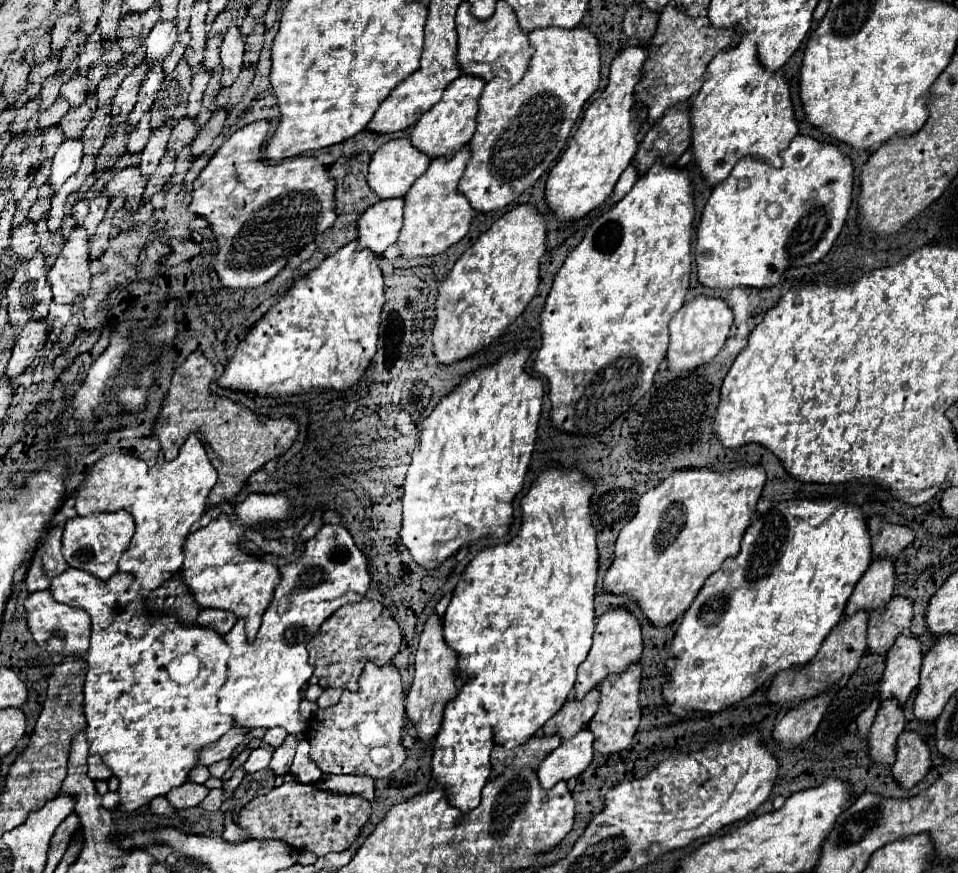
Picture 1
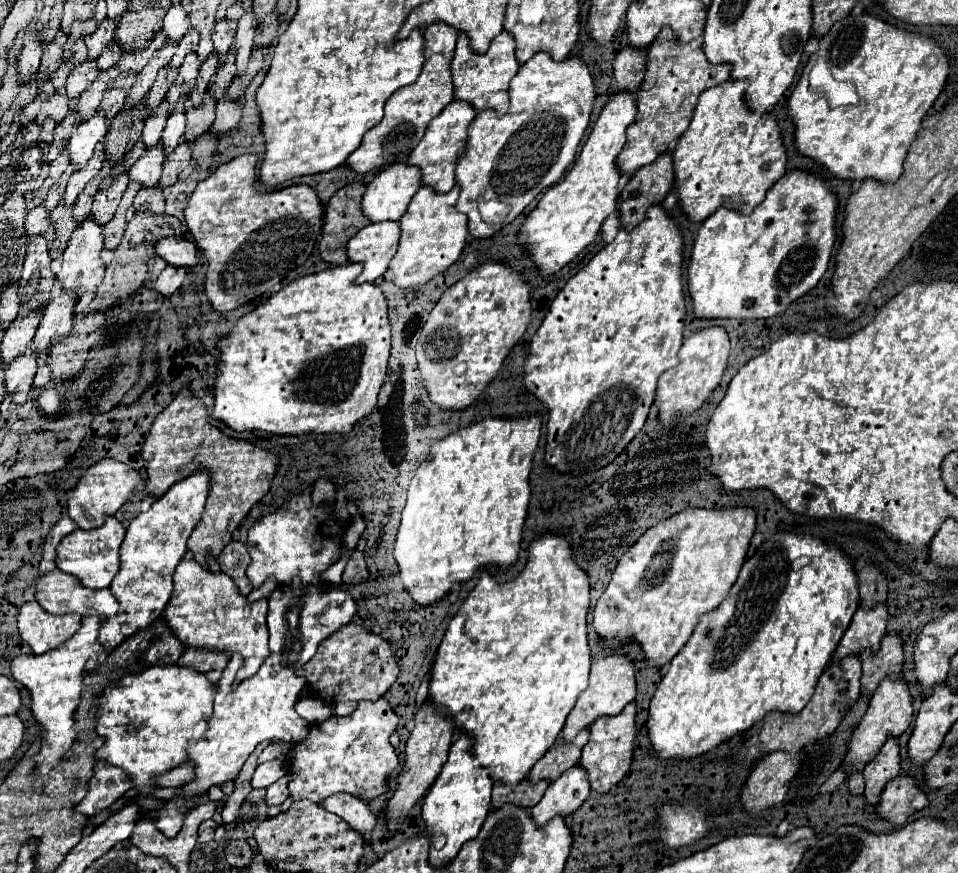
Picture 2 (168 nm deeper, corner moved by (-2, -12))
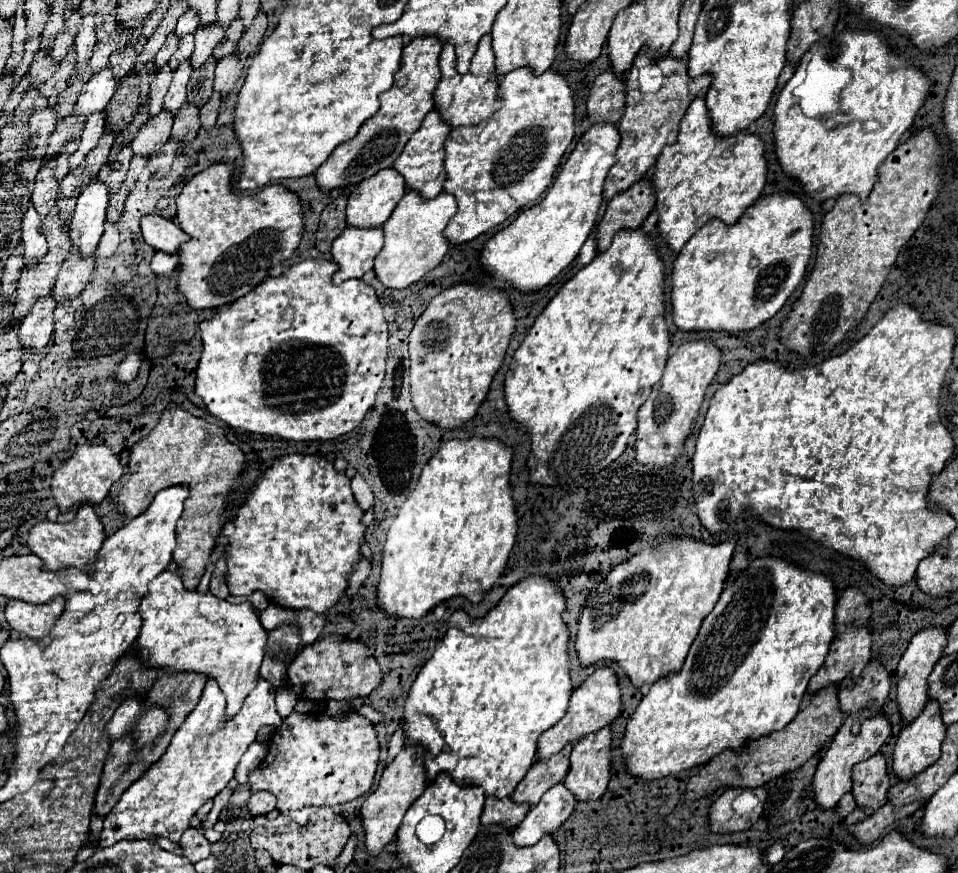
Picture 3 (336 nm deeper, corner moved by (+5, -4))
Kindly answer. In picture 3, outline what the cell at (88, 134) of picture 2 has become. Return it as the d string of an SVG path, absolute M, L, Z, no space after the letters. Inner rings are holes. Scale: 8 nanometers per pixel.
M104 68L102 72L94 74L82 88L80 96L78 96L78 102L76 102L76 118L86 124L88 116L94 114L94 112L102 112L110 98L114 96L114 90L116 90L116 80L114 80L114 74L108 68Z

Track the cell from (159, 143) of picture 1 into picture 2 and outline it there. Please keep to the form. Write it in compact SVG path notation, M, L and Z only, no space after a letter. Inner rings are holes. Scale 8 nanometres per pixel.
M183 96L175 104L171 116L167 118L167 124L165 124L165 130L163 130L163 138L161 138L163 148L165 148L167 154L171 154L177 148L177 144L181 142L181 136L185 132L185 120L187 120L185 118L185 108L187 108L185 102L187 102L187 96Z

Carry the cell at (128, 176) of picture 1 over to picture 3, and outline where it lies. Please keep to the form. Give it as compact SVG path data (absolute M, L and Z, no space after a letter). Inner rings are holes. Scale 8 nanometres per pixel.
M160 112L158 116L150 118L140 132L136 134L136 138L132 140L130 148L134 154L156 154L170 138L170 130L172 130L172 114L168 112Z

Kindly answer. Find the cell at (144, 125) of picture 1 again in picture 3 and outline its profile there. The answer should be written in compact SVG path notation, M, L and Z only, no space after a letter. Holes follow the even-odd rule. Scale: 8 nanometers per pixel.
M162 66L158 72L156 72L156 76L154 76L154 80L152 80L152 86L150 86L150 104L148 104L148 112L150 112L150 116L156 116L156 114L160 114L162 112L162 100L164 100L164 96L166 96L166 92L168 92L168 86L170 86L170 80L172 80L172 72L170 72L170 68L168 66Z

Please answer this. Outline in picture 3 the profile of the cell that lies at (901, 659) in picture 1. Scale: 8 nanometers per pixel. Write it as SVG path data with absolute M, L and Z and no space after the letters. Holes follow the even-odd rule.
M862 710L862 712L856 712L856 716L848 716L844 720L844 724L840 726L840 730L832 738L830 746L826 748L826 752L822 756L822 762L818 764L814 780L812 780L816 802L822 808L834 808L838 804L838 800L842 798L842 794L846 794L846 792L852 790L852 766L856 762L866 760L872 754L876 754L880 750L880 746L886 742L886 738L890 736L890 732L892 732L892 726L890 726L890 720L884 714L884 710L880 710L876 716L868 716L868 718L866 718L866 712ZM856 720L862 720L858 734L852 732L852 724Z

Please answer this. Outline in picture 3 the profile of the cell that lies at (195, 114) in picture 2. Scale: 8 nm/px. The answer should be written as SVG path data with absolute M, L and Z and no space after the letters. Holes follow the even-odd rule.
M210 56L210 60L206 60L198 70L192 72L190 82L186 86L186 94L188 94L190 104L202 106L204 102L210 100L212 80L214 80L214 66L216 66L216 58Z

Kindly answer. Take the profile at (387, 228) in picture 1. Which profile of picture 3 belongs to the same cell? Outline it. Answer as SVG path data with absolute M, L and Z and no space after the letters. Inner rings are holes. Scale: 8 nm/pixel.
M348 226L332 244L332 258L340 266L334 274L334 284L342 284L348 278L362 278L368 270L372 270L382 244L382 228Z

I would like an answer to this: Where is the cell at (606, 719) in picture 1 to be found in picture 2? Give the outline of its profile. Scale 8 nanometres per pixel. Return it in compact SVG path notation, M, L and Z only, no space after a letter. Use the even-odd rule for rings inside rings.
M635 702L627 704L625 710L617 716L601 716L593 726L591 726L591 736L589 742L583 748L581 756L581 768L587 770L589 774L589 786L597 794L609 792L613 786L621 782L621 778L627 774L631 766L631 754L633 754L633 742L635 742Z

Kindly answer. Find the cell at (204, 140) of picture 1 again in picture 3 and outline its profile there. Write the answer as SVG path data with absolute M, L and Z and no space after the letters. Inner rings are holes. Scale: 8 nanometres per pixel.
M230 54L230 56L222 58L222 60L216 64L214 92L220 92L222 98L226 98L226 96L234 90L240 74L242 74L242 64L240 64L238 54Z

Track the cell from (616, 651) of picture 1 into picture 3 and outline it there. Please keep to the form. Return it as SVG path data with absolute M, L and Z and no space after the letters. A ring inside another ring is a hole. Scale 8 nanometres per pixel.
M596 666L596 670L582 682L582 686L578 686L574 690L570 706L568 706L564 718L540 736L540 740L538 740L538 758L550 758L552 754L560 752L564 748L564 744L568 744L568 742L574 744L582 736L604 728L606 724L610 724L618 716L618 712L620 712L618 678L616 678L616 674L610 666Z

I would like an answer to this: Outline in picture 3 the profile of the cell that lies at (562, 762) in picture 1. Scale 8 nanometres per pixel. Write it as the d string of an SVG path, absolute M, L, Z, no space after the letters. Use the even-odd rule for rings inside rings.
M564 782L554 784L512 832L516 844L532 846L540 840L540 836L554 834L554 830L572 814L574 804L576 796L564 786Z

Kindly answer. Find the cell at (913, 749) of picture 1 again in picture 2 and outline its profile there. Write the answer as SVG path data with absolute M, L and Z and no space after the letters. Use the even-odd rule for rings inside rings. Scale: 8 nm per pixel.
M899 776L885 786L877 806L877 816L889 820L893 826L903 826L911 814L923 810L927 804L929 800L925 792L915 784L915 780Z

